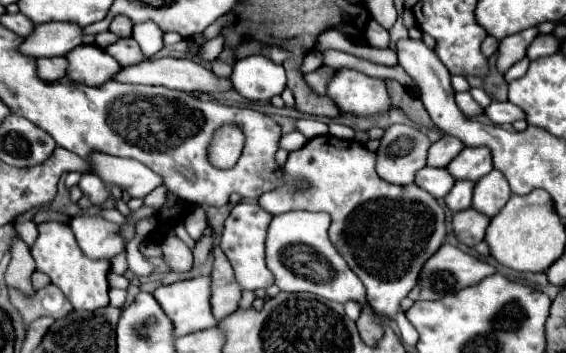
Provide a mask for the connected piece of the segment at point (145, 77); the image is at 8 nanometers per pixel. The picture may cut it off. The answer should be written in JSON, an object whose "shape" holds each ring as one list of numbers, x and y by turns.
{"shape":[[147,59,139,65,131,65,119,71,119,75,115,75,115,81,121,83,141,83,141,85,163,85,169,89,179,89,179,91,187,91,187,93,219,93,219,91,229,91,233,89,233,83,229,77,217,77,213,71,205,69,201,63,193,61,193,59]]}

